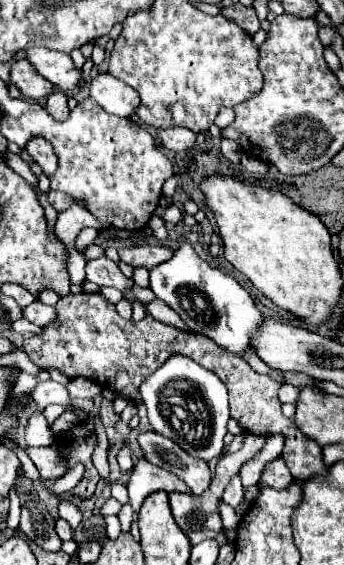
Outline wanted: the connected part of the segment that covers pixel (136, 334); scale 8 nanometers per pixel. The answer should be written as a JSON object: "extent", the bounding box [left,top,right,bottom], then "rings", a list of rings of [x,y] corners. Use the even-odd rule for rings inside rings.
{"extent":[23,293,327,483],"rings":[[[69,293],[61,297],[55,307],[59,313],[57,323],[45,327],[41,335],[33,335],[23,341],[23,351],[39,369],[57,369],[69,379],[89,377],[95,383],[107,385],[115,393],[129,397],[133,403],[141,403],[141,383],[171,355],[181,353],[213,371],[225,383],[229,391],[231,417],[237,419],[245,431],[253,435],[273,435],[285,431],[287,443],[281,457],[299,483],[313,475],[325,475],[327,467],[321,459],[321,447],[313,443],[313,439],[305,439],[295,423],[293,431],[293,421],[281,415],[281,383],[271,379],[269,375],[259,375],[241,357],[217,349],[215,343],[211,339],[205,339],[203,335],[165,325],[151,315],[145,315],[145,319],[137,323],[133,323],[133,319],[125,321],[117,315],[115,305],[105,301],[99,293]]]}

